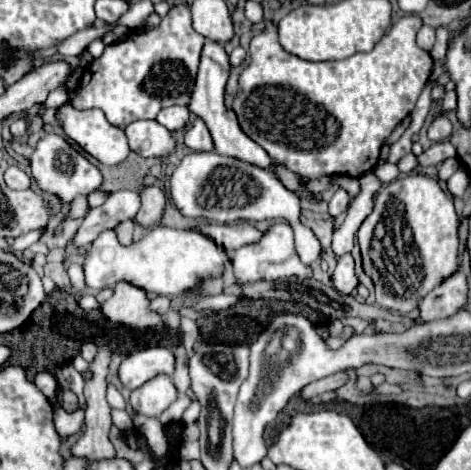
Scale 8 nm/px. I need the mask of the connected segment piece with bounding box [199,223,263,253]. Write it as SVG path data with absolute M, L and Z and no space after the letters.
M233 223L233 225L205 225L199 231L205 231L215 243L225 247L229 253L243 247L257 243L263 237L263 231L253 227L251 223Z

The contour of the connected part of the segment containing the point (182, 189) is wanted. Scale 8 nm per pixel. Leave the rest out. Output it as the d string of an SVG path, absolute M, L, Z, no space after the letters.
M189 153L181 159L171 175L171 199L185 217L207 219L219 223L287 219L299 223L299 195L287 189L281 179L263 167L225 157L219 153Z

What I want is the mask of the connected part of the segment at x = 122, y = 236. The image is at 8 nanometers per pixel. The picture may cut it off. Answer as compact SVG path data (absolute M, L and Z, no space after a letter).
M125 221L125 223L121 223L121 225L115 229L121 245L131 245L131 243L133 243L133 229L135 229L135 223L133 223L133 221Z

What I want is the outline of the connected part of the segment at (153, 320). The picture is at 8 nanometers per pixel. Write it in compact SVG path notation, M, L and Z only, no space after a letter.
M121 281L115 285L113 297L101 305L101 311L111 323L147 329L161 325L161 315L151 311L149 303L151 299L145 289L129 281Z

